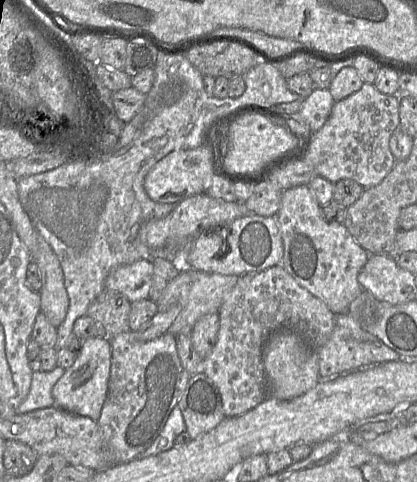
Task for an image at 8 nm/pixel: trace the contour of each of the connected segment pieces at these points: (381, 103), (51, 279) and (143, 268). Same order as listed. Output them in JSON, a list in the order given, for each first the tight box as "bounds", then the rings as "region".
[{"bounds":[303,82,400,189],"region":[[[364,82],[359,91],[334,103],[327,122],[308,138],[303,161],[333,183],[352,179],[364,189],[380,184],[396,163],[389,142],[400,126],[399,108],[398,95],[381,93],[375,85]]]},{"bounds":[31,234,69,329],"region":[[[40,234],[39,250],[31,257],[31,261],[38,266],[42,275],[41,312],[57,329],[67,315],[69,296],[58,257]]]},{"bounds":[105,260,153,303],"region":[[[139,260],[112,270],[105,280],[105,289],[123,294],[131,303],[148,299],[153,275],[153,262]]]}]

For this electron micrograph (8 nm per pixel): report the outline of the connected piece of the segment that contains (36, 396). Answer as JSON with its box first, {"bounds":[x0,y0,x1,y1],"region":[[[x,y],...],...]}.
{"bounds":[17,365,64,414],"region":[[[58,365],[49,372],[33,371],[31,388],[27,397],[17,406],[17,412],[25,414],[43,408],[58,407],[52,389],[64,371]]]}

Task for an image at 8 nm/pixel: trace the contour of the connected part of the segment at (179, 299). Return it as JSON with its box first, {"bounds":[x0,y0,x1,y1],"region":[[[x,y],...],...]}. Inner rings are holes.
{"bounds":[157,270,239,337],"region":[[[188,270],[180,273],[165,288],[161,298],[157,301],[158,312],[167,311],[173,304],[180,304],[182,310],[168,329],[175,337],[182,333],[192,333],[195,323],[204,315],[218,313],[225,297],[230,293],[239,276],[222,275],[217,273],[204,273],[196,270]]]}

